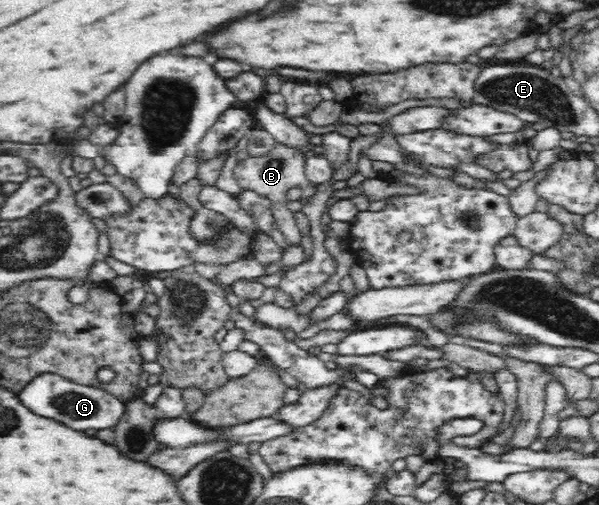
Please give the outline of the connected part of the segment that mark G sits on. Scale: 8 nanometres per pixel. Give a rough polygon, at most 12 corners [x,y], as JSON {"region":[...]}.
{"region":[[42,373],[19,398],[74,430],[113,428],[125,402]]}

